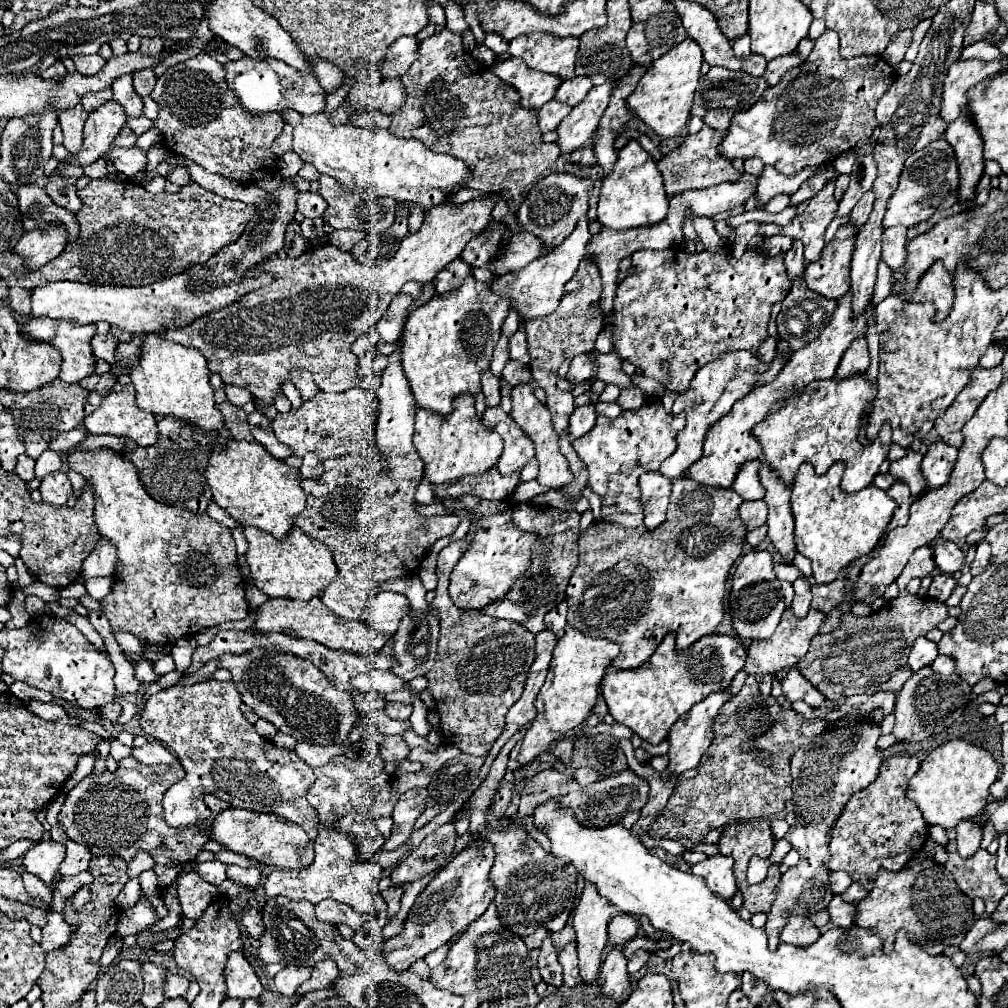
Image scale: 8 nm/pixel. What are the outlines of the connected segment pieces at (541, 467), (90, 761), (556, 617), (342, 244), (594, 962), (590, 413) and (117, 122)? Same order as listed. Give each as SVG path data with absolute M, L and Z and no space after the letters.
M518 385L512 391L512 419L514 423L532 439L534 449L536 449L536 459L538 459L538 477L536 481L548 489L564 489L566 485L572 483L572 473L568 469L568 461L566 457L558 451L558 433L552 427L550 421L550 413L546 409L546 405L542 405L536 397L532 387L528 385Z
M90 753L84 761L78 761L78 767L76 767L76 771L72 773L72 777L64 783L64 789L66 791L70 791L70 789L74 789L84 777L88 777L90 773L92 773L92 767L94 767L94 761L96 761L96 757L94 757L94 753Z
M562 601L550 613L546 613L546 627L552 629L556 637L564 635L564 627L566 627L566 601Z
M342 229L342 231L332 231L328 239L330 239L336 247L340 247L340 249L344 249L344 251L350 251L364 235L366 235L364 231L354 231L354 229L346 231L346 229Z
M586 885L580 903L574 911L576 945L580 957L580 979L582 985L594 983L602 965L602 951L606 947L606 925L614 915L610 901L598 895L594 885Z
M582 405L582 407L576 407L572 417L570 417L570 435L576 439L576 437L582 437L586 435L592 427L594 427L594 421L596 421L596 411L594 411L594 405Z
M106 101L102 107L92 111L84 125L84 147L80 153L72 155L72 165L90 165L102 157L124 123L126 113L116 101Z

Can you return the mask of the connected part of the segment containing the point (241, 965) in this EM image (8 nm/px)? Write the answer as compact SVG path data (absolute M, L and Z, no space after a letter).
M234 951L224 969L224 979L226 979L226 997L230 999L250 999L250 997L260 997L262 995L262 983L256 977L252 965L246 961L242 951Z

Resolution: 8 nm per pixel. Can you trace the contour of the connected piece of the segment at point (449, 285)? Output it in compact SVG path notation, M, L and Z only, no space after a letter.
M454 259L446 269L442 269L438 275L436 275L436 291L442 295L442 293L450 293L454 291L456 287L462 285L462 281L472 275L472 269L460 261L460 259Z

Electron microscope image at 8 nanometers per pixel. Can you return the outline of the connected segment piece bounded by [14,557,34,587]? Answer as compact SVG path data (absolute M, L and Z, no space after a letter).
M18 557L14 565L16 565L16 569L18 569L18 585L20 585L20 587L30 585L30 583L34 581L34 575L32 575L32 573L30 573L30 569L24 565L24 561Z

